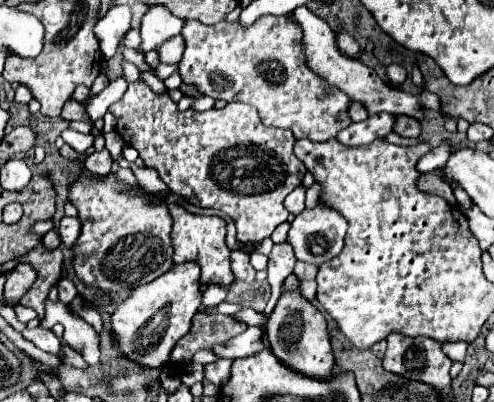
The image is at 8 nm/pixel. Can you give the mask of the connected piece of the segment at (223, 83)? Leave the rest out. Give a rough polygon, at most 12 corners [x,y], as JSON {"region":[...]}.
{"region":[[288,16],[184,20],[184,82],[328,140],[350,98],[310,72]]}

